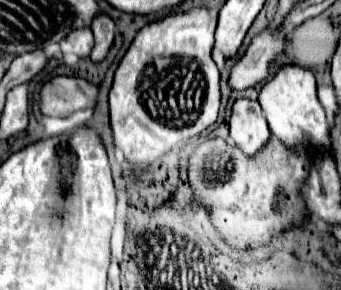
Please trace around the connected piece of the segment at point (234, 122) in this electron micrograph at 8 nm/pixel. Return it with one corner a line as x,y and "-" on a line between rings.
251,99
235,101
229,117
229,131
231,137
235,137
237,149
247,159
253,159
257,153
261,153
261,149
265,149
265,143
269,143
271,137
261,105

